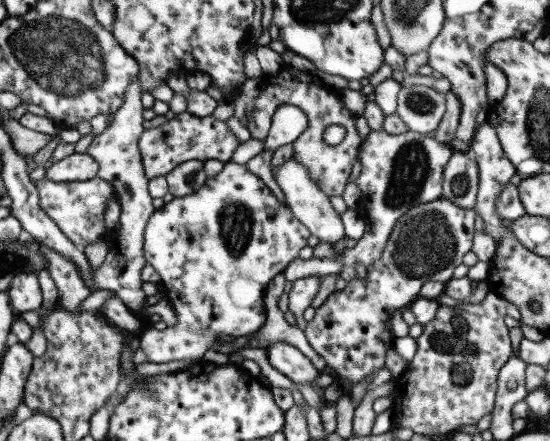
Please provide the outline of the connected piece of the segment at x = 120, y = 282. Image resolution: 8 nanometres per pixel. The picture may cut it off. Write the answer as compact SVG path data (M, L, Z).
M135 77L127 87L125 87L125 98L121 107L112 115L113 119L106 128L95 135L85 153L87 153L98 164L96 176L109 182L120 207L118 217L118 227L113 234L106 234L105 240L108 246L108 254L104 261L96 268L90 268L90 282L92 288L98 290L108 290L114 293L130 312L137 319L141 319L142 311L147 306L145 294L142 292L141 270L146 266L142 256L142 243L144 227L148 217L154 212L151 204L151 197L147 190L147 177L143 170L140 159L138 140L143 126L141 122L142 107L139 101L142 90L138 77Z

